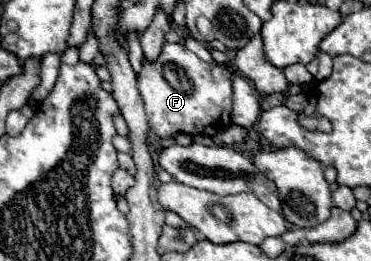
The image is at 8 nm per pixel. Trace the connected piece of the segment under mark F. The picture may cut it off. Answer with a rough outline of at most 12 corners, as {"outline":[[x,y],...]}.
{"outline":[[182,43],[138,75],[150,129],[216,135],[230,77]]}

